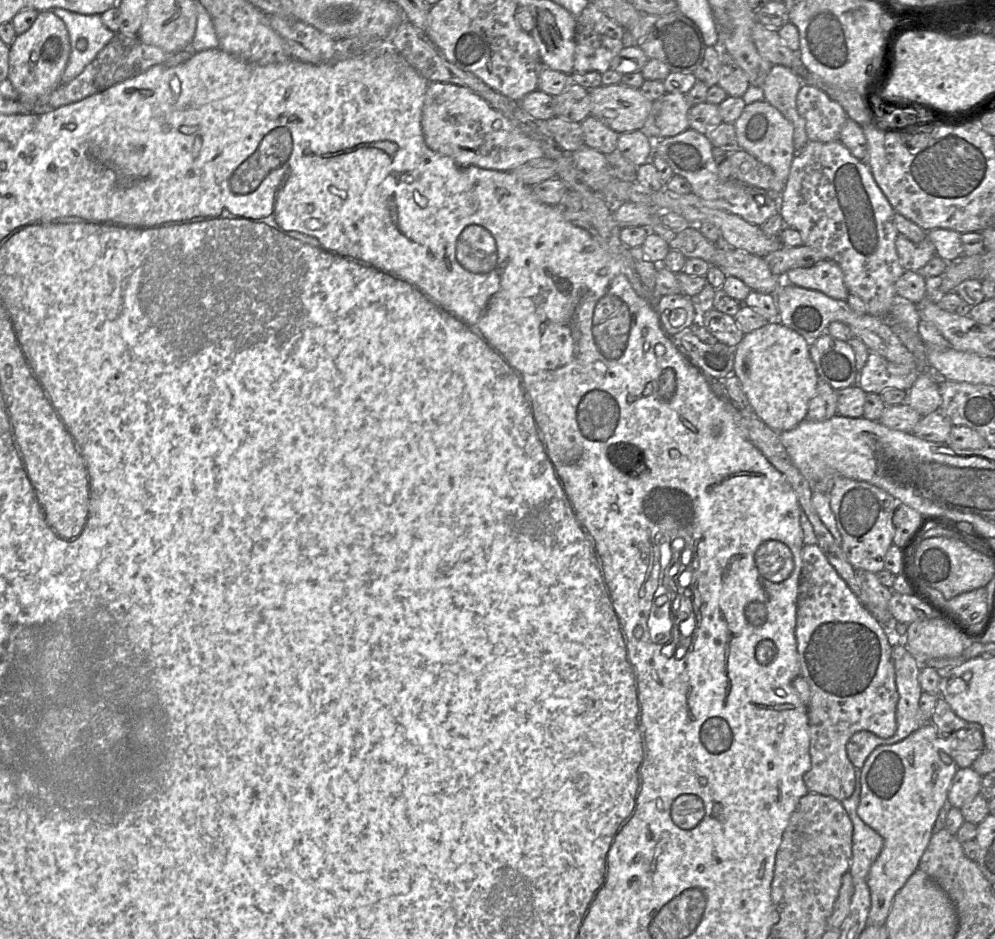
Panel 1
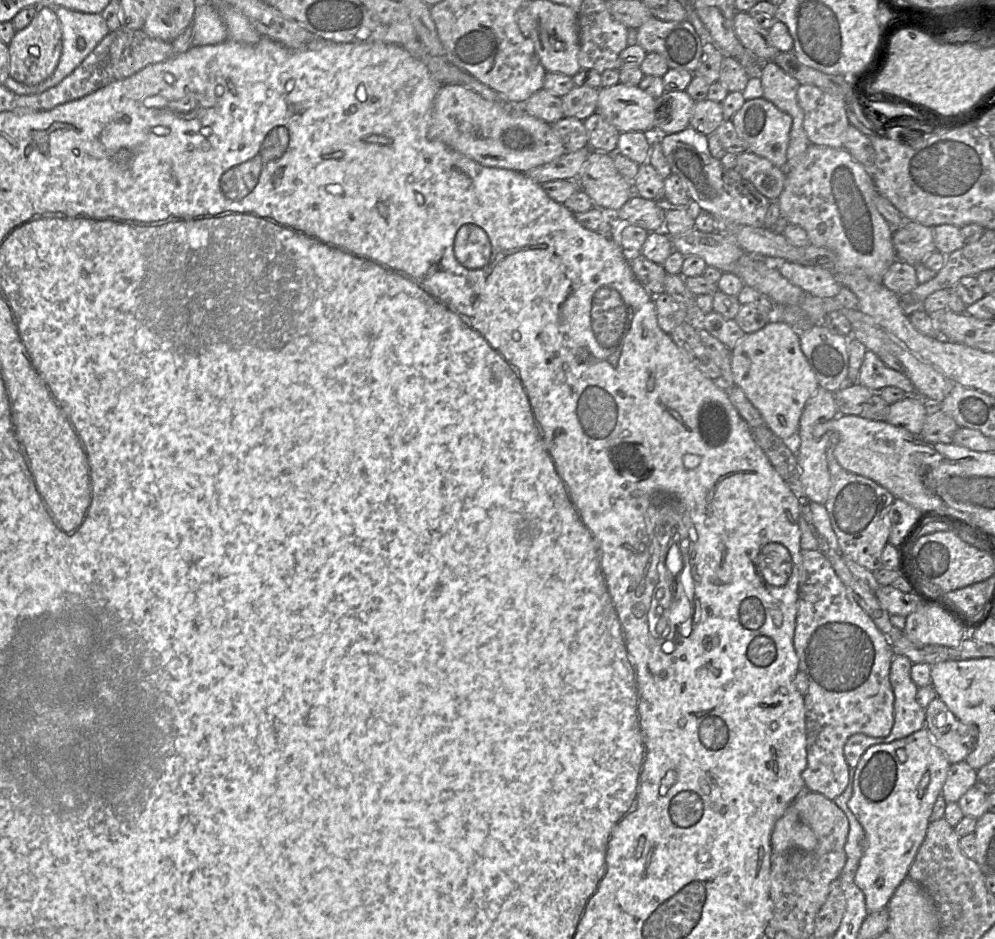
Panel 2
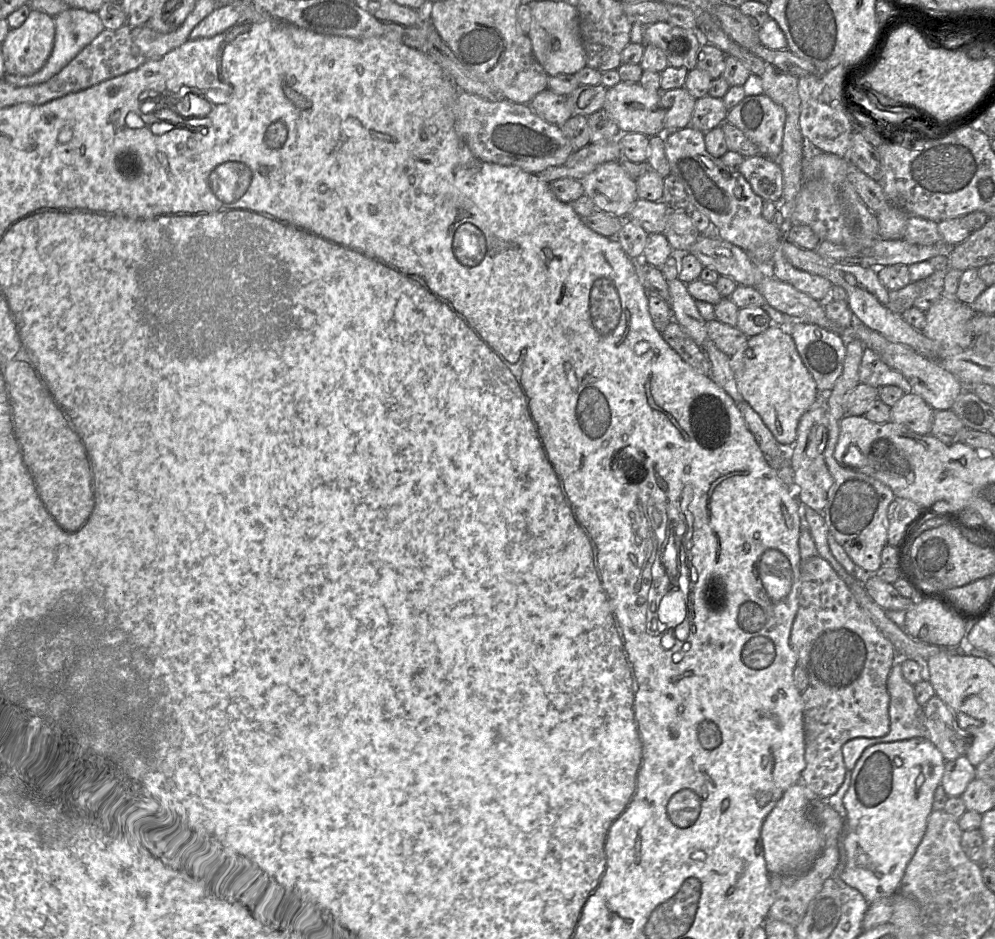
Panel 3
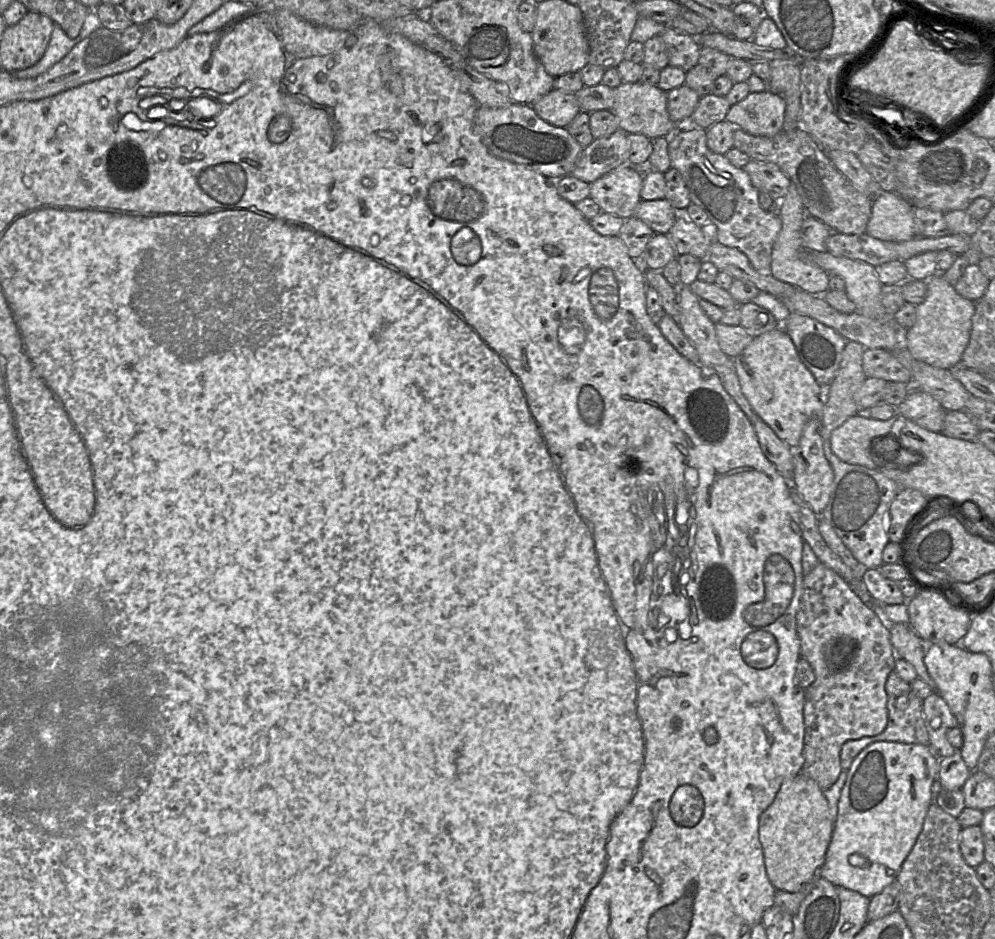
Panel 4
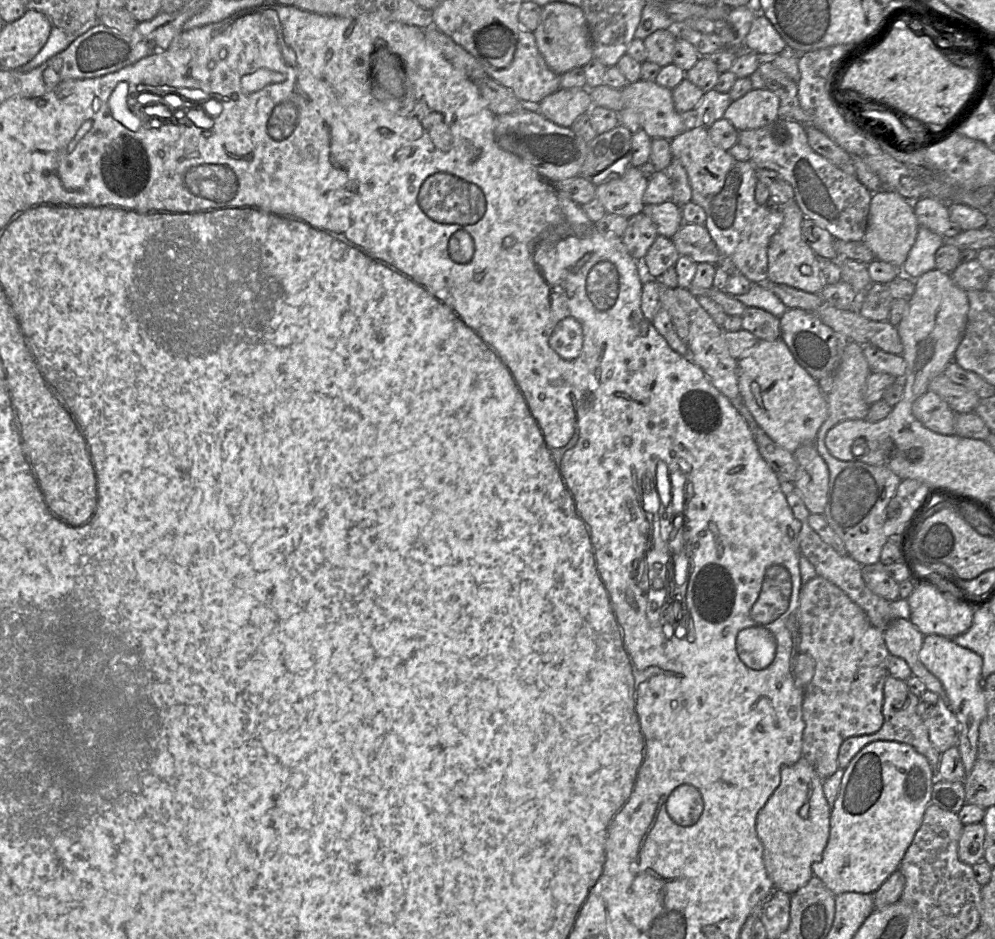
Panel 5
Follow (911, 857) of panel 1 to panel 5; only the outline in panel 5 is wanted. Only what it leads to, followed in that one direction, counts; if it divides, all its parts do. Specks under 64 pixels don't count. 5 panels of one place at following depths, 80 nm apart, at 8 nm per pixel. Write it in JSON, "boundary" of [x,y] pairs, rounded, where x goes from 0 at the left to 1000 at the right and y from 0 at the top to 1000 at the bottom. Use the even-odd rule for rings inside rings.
{"boundary":[[[883,788],[877,789],[868,794],[848,819],[842,847],[834,863],[833,892],[828,903],[825,917],[816,920],[817,933],[823,935],[838,953],[848,950],[878,952],[878,950],[886,942],[894,931],[904,925],[910,907],[915,901],[920,887],[926,880],[931,859],[934,855],[936,855],[937,836],[942,829],[943,827],[941,827],[931,806],[923,802],[913,792],[899,789]]]}

